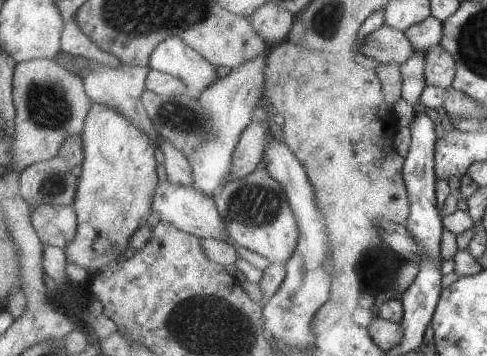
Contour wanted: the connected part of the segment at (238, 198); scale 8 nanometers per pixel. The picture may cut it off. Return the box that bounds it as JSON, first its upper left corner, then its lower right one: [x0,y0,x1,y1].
[213,169,297,263]

